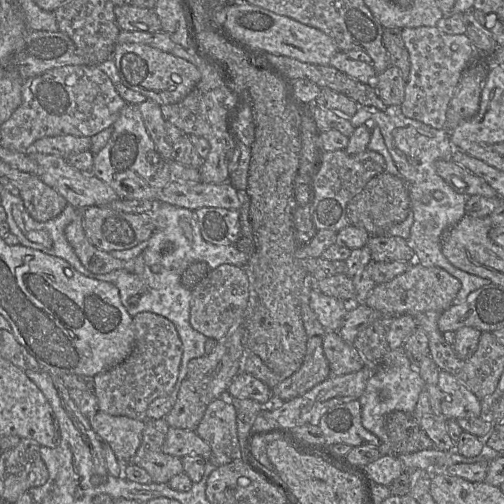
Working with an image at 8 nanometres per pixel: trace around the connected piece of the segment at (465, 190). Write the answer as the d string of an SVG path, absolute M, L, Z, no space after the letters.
M437 160L436 172L456 192L467 196L479 195L501 199L498 193L482 178L452 160Z

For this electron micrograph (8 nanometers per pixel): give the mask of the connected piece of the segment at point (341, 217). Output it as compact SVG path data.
M345 150L322 151L322 156L314 172L312 221L316 230L339 232L350 223L347 218L347 204L360 192L374 176L386 171L384 157L372 150L358 154L348 154Z

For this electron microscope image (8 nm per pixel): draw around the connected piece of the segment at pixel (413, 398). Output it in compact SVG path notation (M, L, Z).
M389 349L378 364L376 371L367 382L363 394L359 397L361 423L380 440L378 451L381 456L389 454L388 435L385 433L385 415L392 411L414 414L419 394L424 390L424 382L410 358L400 349Z

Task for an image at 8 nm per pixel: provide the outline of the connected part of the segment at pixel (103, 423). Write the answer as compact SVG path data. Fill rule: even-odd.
M98 411L89 418L89 423L100 440L111 447L117 459L123 465L129 464L141 444L145 421Z

